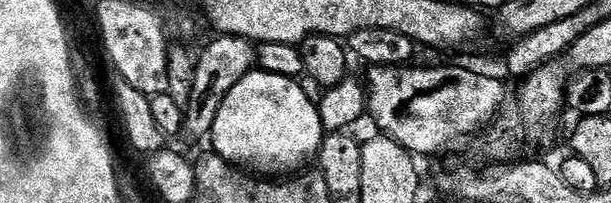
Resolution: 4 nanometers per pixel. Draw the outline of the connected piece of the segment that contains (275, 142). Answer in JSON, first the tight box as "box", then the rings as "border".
{"box":[211,69,323,177],"border":[[[260,69],[249,72],[227,93],[218,109],[211,134],[212,150],[229,163],[257,173],[274,171],[277,177],[308,168],[305,166],[318,158],[323,128],[318,104],[309,100],[308,93],[299,84]]]}

